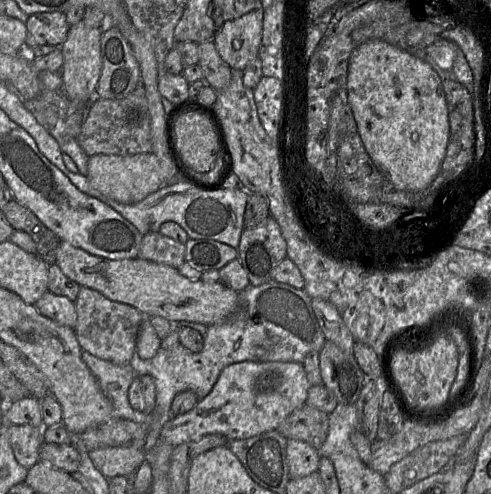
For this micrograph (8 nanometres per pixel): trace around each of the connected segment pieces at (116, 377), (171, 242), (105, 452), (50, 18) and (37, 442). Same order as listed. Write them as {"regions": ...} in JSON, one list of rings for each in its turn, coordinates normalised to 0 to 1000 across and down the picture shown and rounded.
{"regions":[[[[167,709],[167,729],[198,767],[214,802],[226,812],[234,846],[287,854],[293,840],[273,830],[261,810],[261,789],[277,763],[285,763],[265,737],[236,739]]],[[[303,470],[291,476],[279,520],[363,545],[377,530],[375,518],[377,494],[324,470]]],[[[265,899],[187,911],[181,923],[193,945],[218,968],[267,966],[297,933],[297,915]]],[[[81,24],[61,30],[51,45],[51,95],[104,91],[122,95],[132,83],[141,51],[130,24]]],[[[59,858],[26,860],[16,866],[18,891],[35,935],[57,951],[81,933],[88,868]]]]}

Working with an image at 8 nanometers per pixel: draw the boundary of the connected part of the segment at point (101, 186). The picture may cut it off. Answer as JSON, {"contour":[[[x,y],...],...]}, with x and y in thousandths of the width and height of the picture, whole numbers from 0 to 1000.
{"contour":[[[312,310],[273,314],[196,312],[181,318],[177,362],[216,399],[253,413],[275,413],[334,374],[324,320]]]}

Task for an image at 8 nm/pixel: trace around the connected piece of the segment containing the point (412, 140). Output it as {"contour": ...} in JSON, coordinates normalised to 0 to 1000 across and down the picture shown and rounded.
{"contour":[[[776,81],[731,91],[709,128],[707,194],[737,291],[768,342],[821,387],[862,387],[882,368],[908,314],[912,215],[898,158],[864,121]]]}

